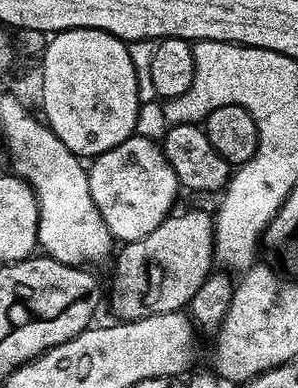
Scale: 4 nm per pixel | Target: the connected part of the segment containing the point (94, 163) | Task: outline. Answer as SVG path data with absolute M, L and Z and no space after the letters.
M133 136L110 148L110 152L102 152L91 159L87 167L90 196L94 198L106 228L110 228L113 239L120 244L150 236L150 232L173 213L175 206L172 205L182 194L178 176L170 168L163 149L150 139L140 137Z

